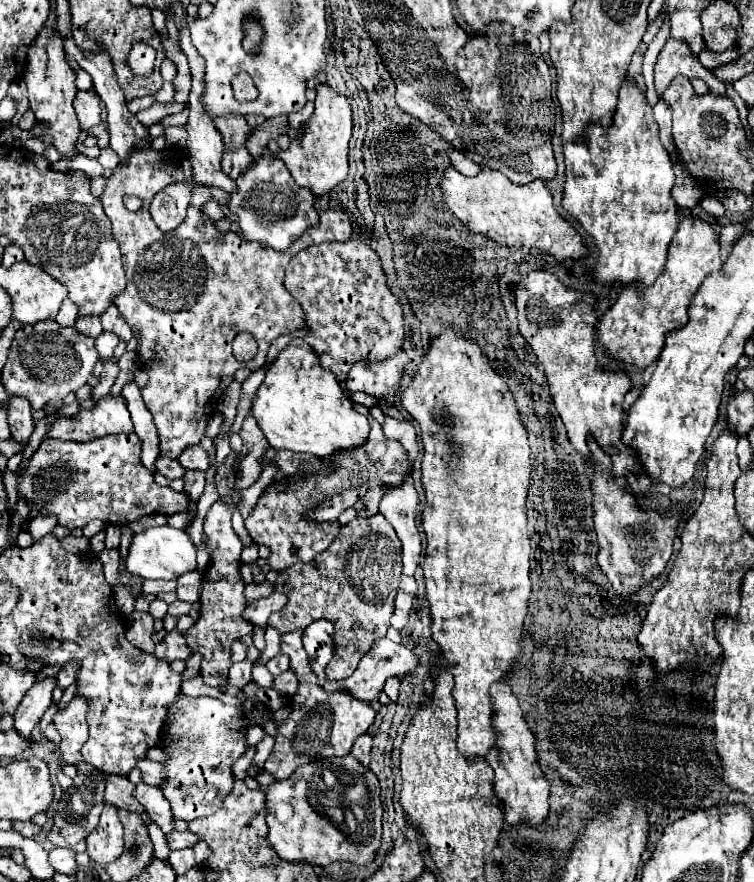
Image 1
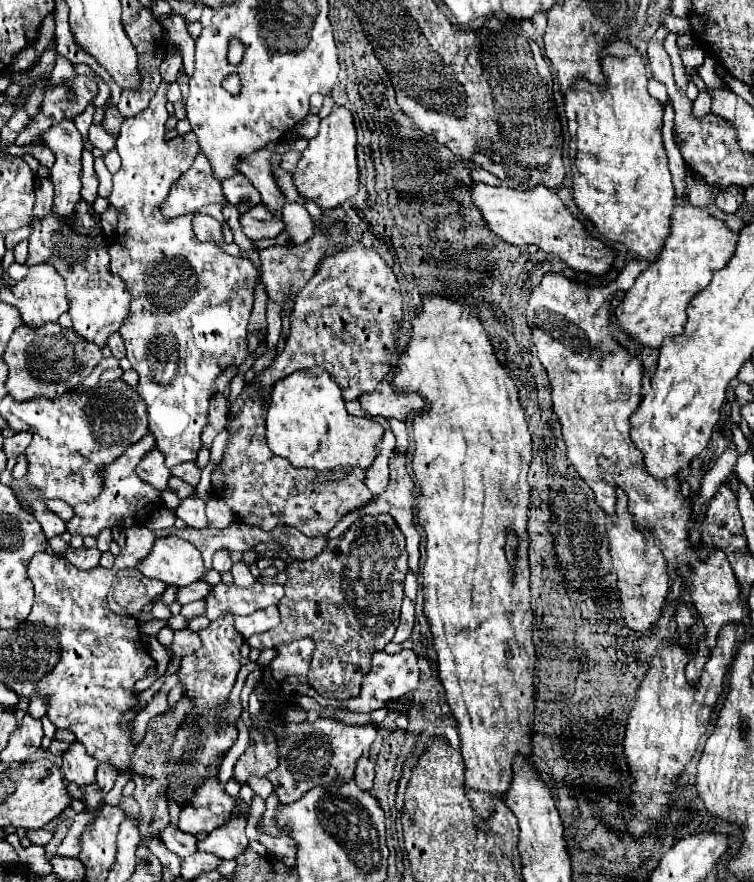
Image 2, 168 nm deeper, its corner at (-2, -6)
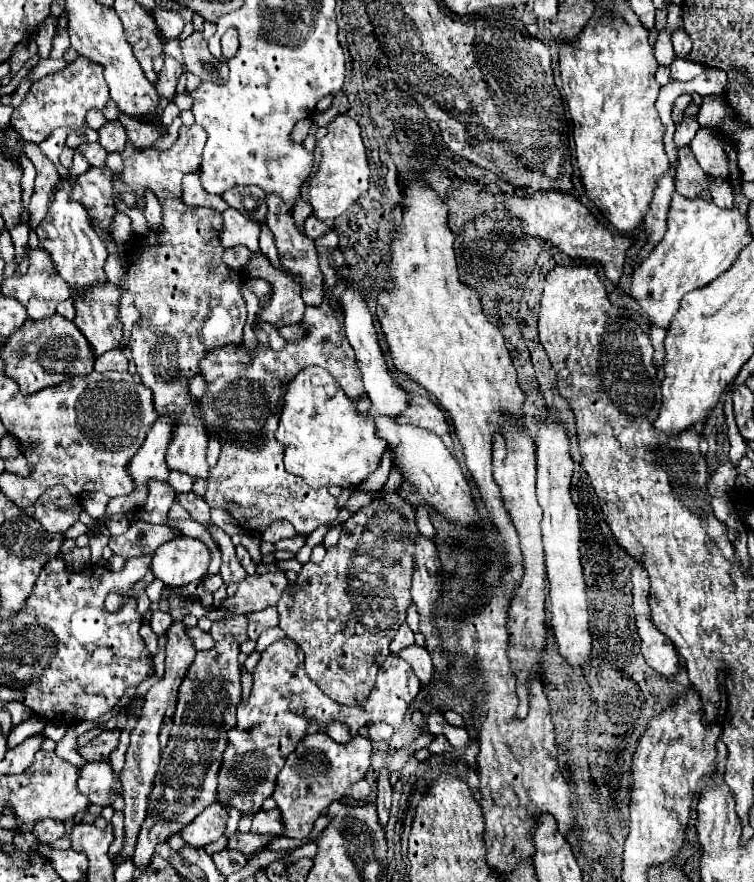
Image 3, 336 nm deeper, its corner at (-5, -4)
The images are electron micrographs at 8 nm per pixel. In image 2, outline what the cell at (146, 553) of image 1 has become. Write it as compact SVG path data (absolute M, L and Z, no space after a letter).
M156 539L150 555L138 565L138 571L148 579L164 581L166 585L186 587L204 575L200 551L184 539Z

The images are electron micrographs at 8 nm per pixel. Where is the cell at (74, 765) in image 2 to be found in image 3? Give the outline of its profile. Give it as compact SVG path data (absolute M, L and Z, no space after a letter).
M85 761L79 767L79 791L89 797L91 803L101 807L111 805L115 795L121 793L121 783L113 773L109 763L89 763Z

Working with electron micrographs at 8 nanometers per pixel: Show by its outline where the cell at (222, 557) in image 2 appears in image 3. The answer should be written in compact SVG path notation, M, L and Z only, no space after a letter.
M215 523L205 525L205 529L209 531L209 535L213 537L213 541L217 543L217 547L221 551L221 571L219 571L219 575L223 577L225 585L235 583L235 581L243 581L247 573L245 573L243 565L239 563L239 559L235 555L235 545L231 543L231 537L223 529L219 529Z

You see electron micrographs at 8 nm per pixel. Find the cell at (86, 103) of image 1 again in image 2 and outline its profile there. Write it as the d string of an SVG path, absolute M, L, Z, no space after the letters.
M92 125L88 131L88 141L98 147L100 151L112 151L116 147L116 139L110 137L110 133L106 133L106 129L102 125Z

